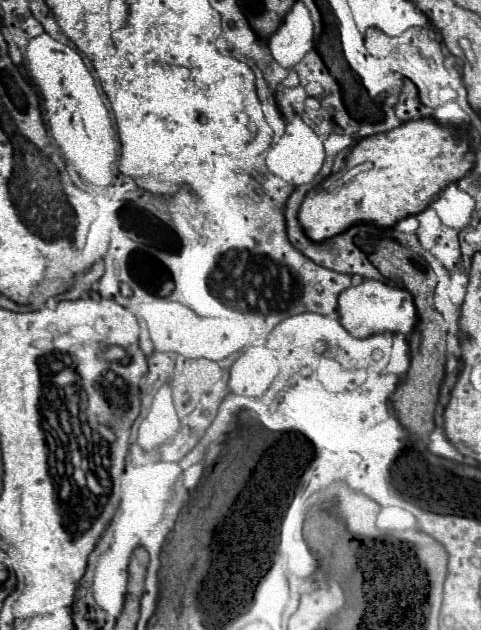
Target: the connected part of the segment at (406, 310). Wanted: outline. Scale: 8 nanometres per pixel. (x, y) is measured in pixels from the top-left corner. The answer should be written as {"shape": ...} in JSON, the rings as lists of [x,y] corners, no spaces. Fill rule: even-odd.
{"shape":[[[365,280],[356,287],[348,287],[346,291],[342,291],[338,297],[338,313],[340,323],[354,337],[396,331],[408,335],[416,325],[416,307],[412,303],[412,295],[408,295],[408,291],[404,289],[396,289],[395,286],[378,280]]]}

